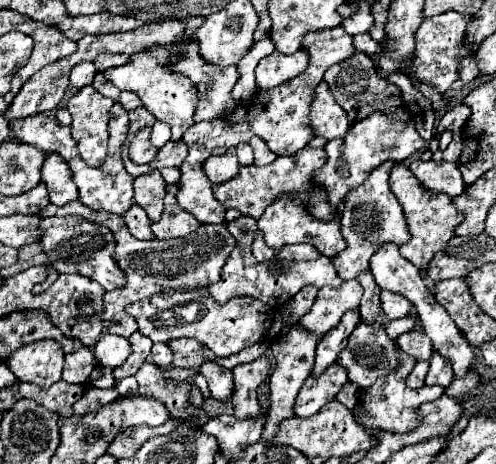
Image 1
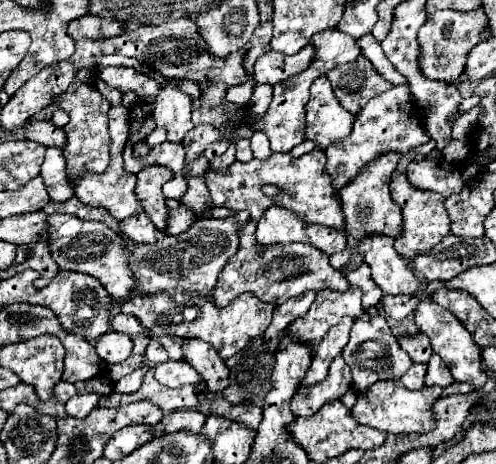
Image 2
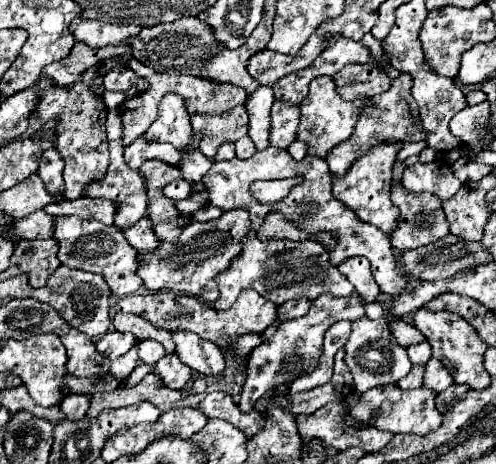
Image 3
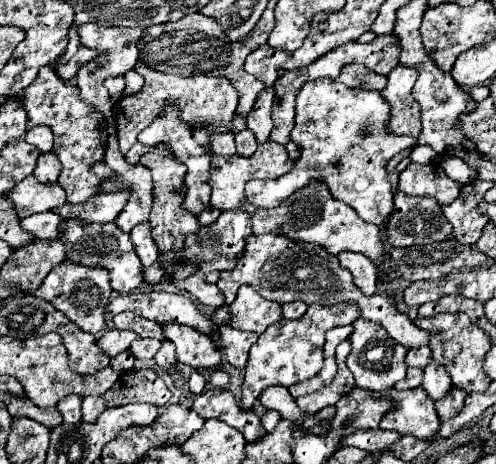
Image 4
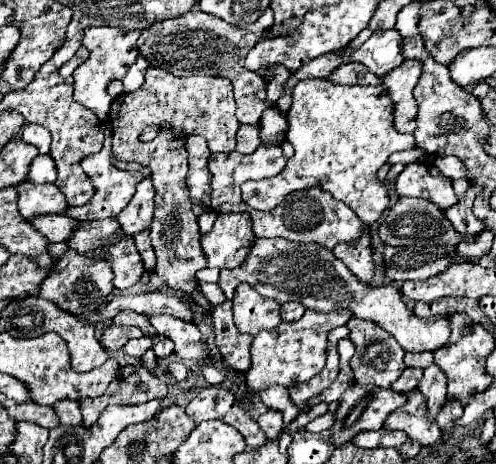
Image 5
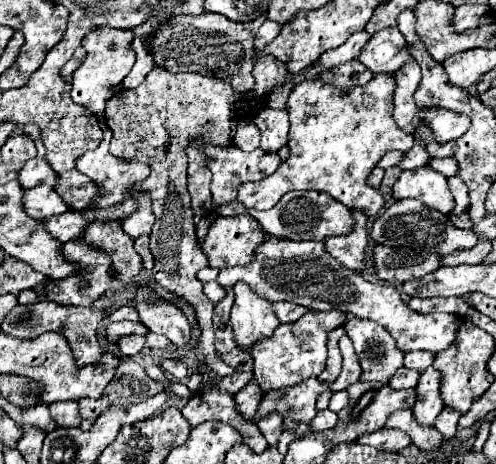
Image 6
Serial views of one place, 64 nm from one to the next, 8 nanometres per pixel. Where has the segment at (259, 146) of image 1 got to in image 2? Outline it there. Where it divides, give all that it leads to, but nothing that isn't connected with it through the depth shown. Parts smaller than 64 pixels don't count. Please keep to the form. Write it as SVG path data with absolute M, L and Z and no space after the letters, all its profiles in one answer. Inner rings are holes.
M256 132L250 138L250 146L252 146L252 152L256 158L270 158L272 156L272 150L270 150L270 144L268 144L264 132Z

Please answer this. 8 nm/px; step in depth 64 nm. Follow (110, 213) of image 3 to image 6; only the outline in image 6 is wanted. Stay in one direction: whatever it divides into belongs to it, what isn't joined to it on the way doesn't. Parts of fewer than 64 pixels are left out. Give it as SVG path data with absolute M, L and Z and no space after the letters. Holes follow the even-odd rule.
M104 126L102 130L104 130L104 140L102 140L100 148L96 148L92 152L86 152L82 158L78 158L76 161L76 169L82 174L87 175L96 183L96 186L100 186L100 196L96 196L86 210L90 210L90 208L110 208L110 206L116 206L120 200L124 202L124 198L130 196L130 186L138 184L140 180L148 178L148 174L150 174L150 166L146 166L146 164L116 160L116 156L112 156L110 150L108 150L112 132L110 132L108 126Z

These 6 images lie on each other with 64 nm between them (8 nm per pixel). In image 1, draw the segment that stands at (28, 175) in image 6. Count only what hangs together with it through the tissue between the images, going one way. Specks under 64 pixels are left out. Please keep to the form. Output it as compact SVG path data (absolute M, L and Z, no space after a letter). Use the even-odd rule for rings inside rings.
M48 156L42 166L42 182L48 188L50 202L56 206L64 206L72 200L78 200L78 188L72 180L72 172L66 160L60 156Z

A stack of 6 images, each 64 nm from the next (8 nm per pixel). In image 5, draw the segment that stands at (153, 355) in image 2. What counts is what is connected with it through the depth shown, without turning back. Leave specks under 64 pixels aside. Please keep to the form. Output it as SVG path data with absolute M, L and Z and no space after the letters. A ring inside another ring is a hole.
M142 336L142 338L136 338L136 340L128 340L128 344L124 346L124 352L128 356L134 356L134 358L142 358L146 350L152 348L152 338L150 336Z

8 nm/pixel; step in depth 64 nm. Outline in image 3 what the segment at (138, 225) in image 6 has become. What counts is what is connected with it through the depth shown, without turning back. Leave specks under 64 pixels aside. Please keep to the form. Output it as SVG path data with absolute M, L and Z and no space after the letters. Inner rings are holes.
M110 110L108 112L108 142L110 142L110 166L108 172L102 180L94 180L84 188L84 196L88 198L106 198L116 202L116 214L114 214L114 224L118 228L136 224L140 218L146 216L146 208L148 208L148 198L144 196L144 180L140 176L140 172L130 170L124 164L124 144L122 144L122 118L120 118L120 110Z

